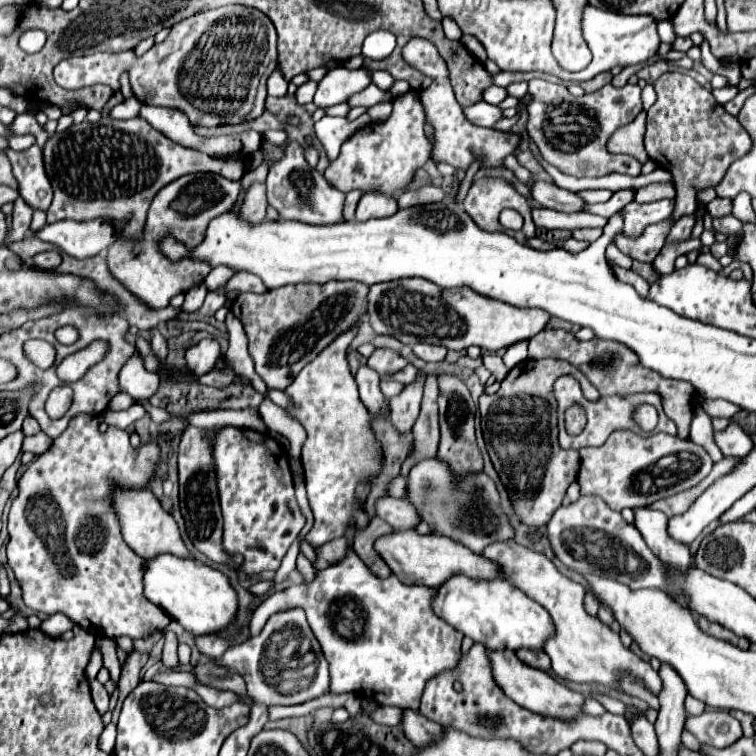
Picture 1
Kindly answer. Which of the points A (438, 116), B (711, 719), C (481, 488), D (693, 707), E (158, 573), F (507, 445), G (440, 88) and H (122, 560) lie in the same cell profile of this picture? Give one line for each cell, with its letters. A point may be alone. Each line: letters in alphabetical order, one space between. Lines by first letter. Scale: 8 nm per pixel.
A G
B
C
D
E
F
H

